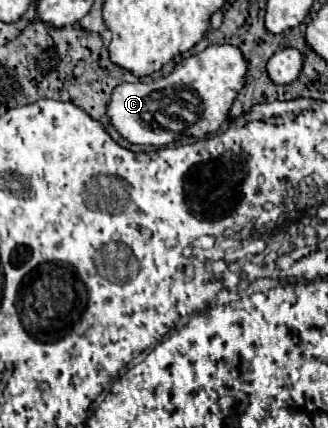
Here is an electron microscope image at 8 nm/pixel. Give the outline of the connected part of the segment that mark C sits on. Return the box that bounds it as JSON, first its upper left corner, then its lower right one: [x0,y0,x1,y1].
[107,45,247,147]

